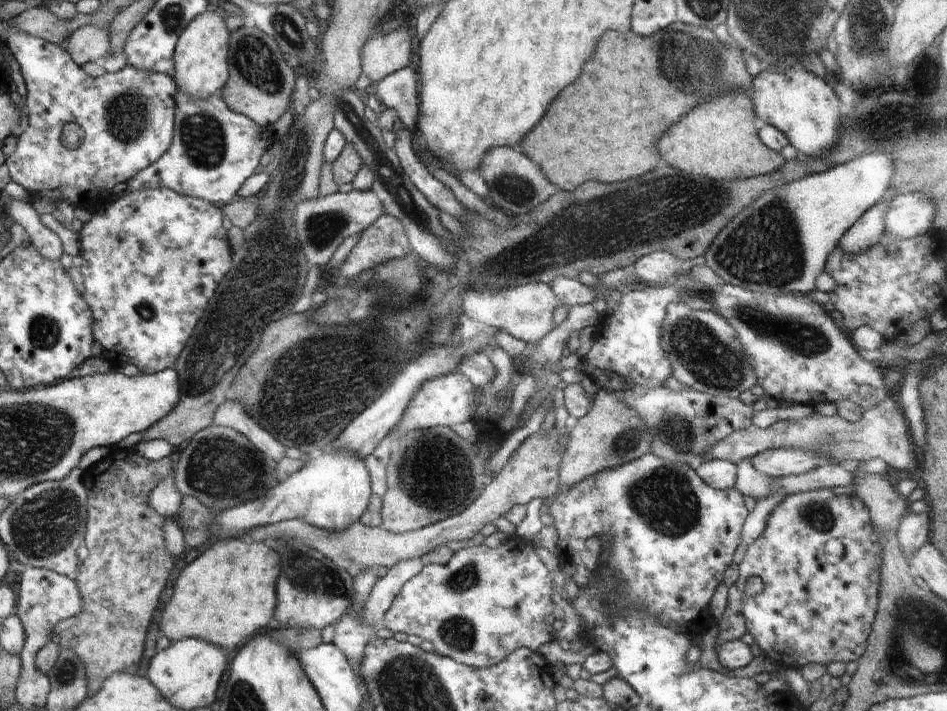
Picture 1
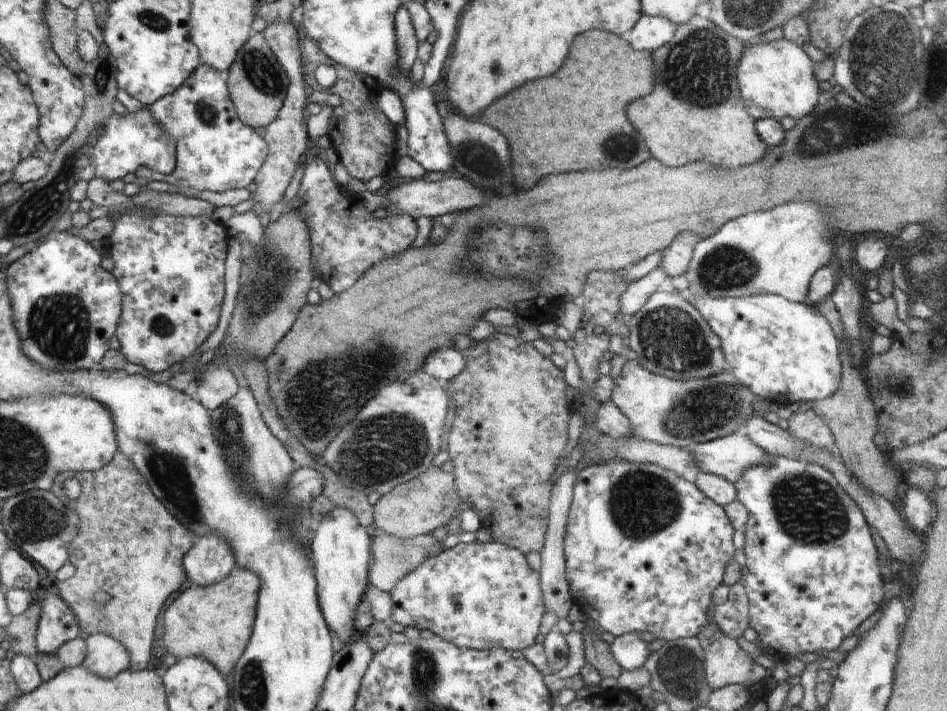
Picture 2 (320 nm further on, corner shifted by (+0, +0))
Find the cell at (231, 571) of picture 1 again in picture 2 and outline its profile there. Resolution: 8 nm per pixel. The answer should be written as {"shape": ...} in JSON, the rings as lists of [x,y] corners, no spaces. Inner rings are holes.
{"shape":[[[234,565],[224,582],[205,587],[192,586],[184,590],[166,608],[164,644],[177,660],[202,657],[213,663],[222,674],[233,672],[245,654],[252,638],[260,600],[261,579],[252,571]]]}

